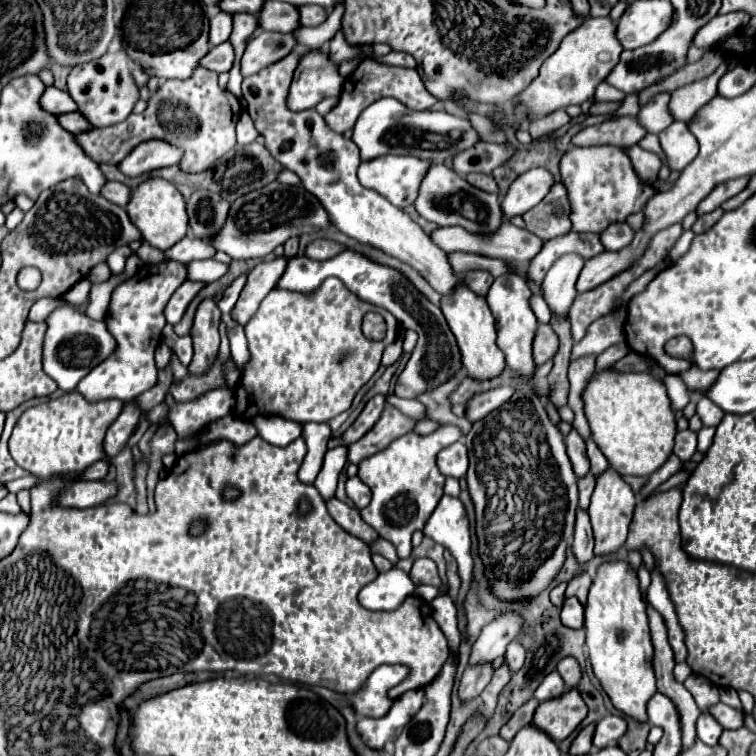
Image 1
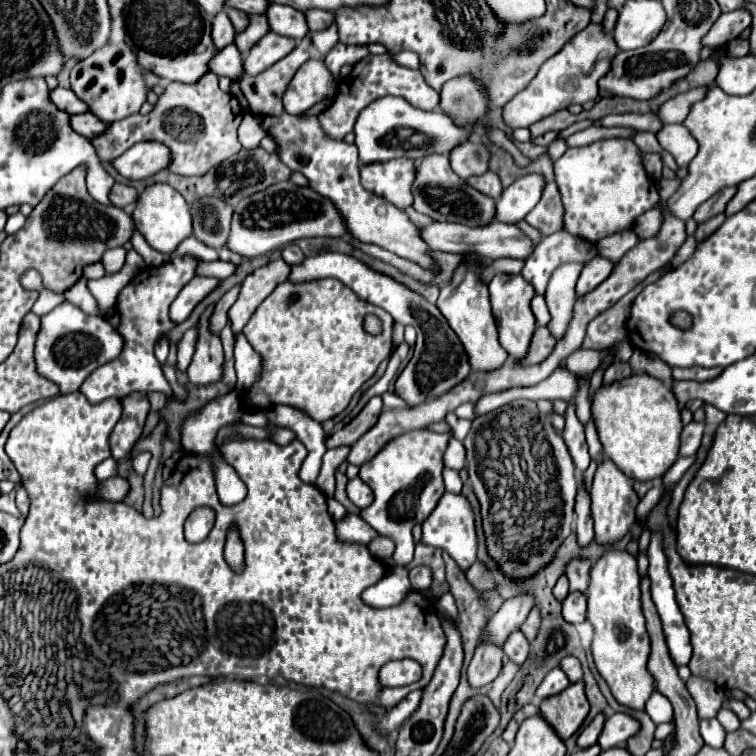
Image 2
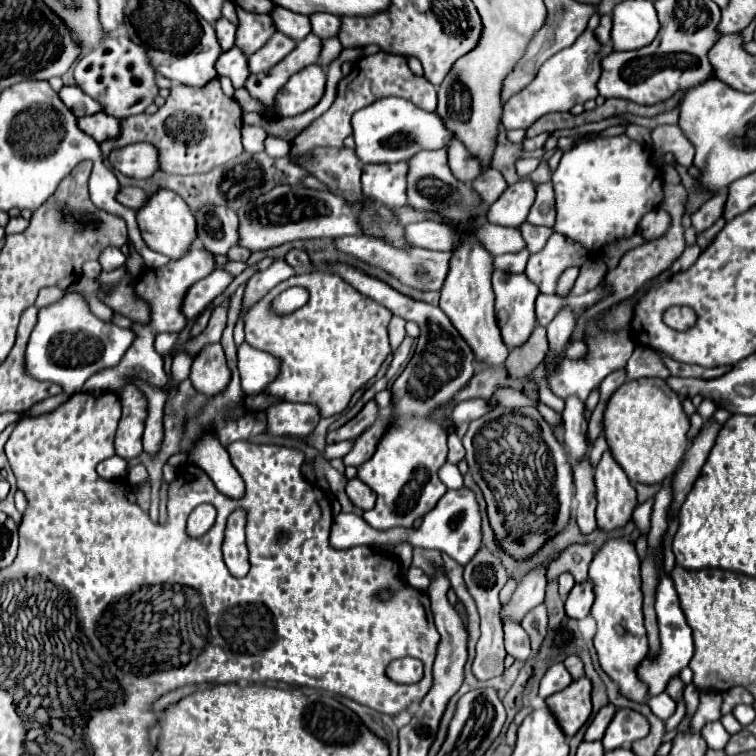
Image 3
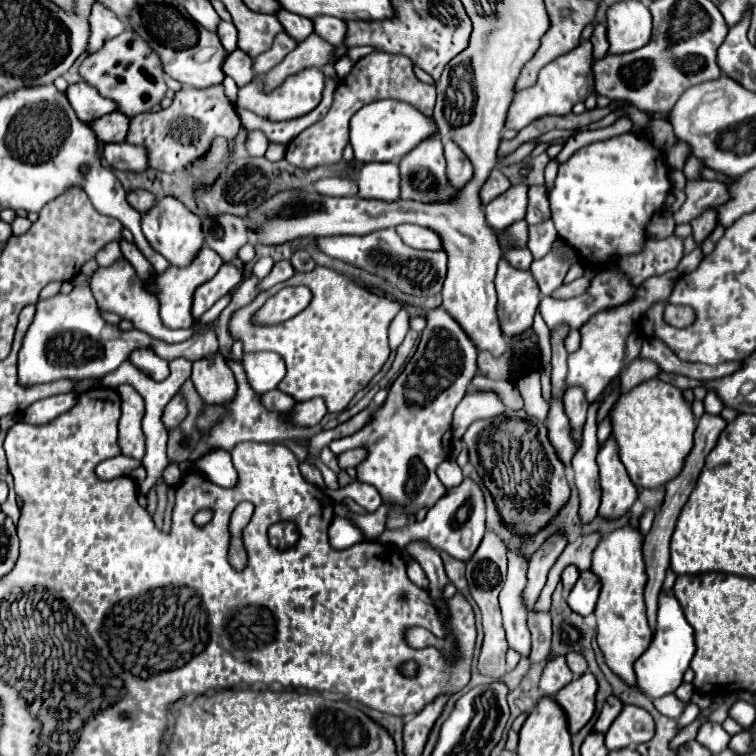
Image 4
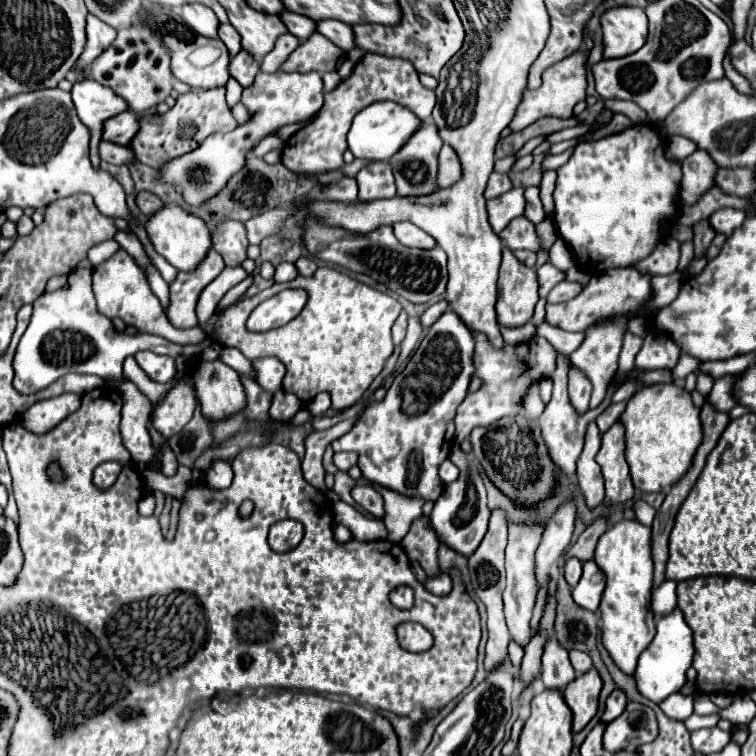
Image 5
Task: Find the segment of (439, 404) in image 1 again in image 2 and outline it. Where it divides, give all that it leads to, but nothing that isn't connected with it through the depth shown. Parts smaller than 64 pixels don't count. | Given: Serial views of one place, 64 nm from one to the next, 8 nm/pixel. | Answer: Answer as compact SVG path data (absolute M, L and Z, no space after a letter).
M449 413L445 417L445 421L449 424L453 431L454 437L463 441L471 429L470 420L458 420L454 413Z

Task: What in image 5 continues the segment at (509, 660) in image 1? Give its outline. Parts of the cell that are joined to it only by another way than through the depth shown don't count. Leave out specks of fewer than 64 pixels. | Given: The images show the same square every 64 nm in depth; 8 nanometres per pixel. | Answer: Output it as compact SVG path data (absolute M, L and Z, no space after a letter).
M532 524L508 528L508 546L506 546L506 578L508 578L508 584L504 588L502 600L504 600L504 616L506 616L506 626L510 630L510 638L522 648L532 638L530 618L532 618L532 608L534 608L534 600L538 594L538 586L536 586L536 578L534 578L534 552L540 544L540 538L542 538L542 528L532 526Z

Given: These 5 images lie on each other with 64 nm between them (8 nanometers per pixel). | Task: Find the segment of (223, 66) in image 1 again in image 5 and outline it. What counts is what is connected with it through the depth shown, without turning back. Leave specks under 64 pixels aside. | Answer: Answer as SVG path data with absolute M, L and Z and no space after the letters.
M240 50L228 64L228 72L232 78L240 82L240 86L250 86L254 82L254 76L260 72L260 64L246 52Z

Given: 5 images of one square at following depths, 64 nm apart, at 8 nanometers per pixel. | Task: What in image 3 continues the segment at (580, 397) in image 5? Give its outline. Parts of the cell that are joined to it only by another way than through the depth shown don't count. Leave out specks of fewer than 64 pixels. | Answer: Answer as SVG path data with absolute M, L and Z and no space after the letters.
M568 398L566 408L562 412L564 418L564 444L568 448L568 454L574 462L580 462L588 454L588 442L586 442L586 418L582 416L584 402L578 398Z

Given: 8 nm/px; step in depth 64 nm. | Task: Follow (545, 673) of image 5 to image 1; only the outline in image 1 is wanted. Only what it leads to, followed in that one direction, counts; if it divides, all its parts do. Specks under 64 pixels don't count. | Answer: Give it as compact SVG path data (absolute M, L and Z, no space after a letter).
M548 674L544 678L544 682L536 688L534 692L534 698L538 702L544 702L544 700L552 700L552 698L558 698L564 694L564 682L560 678L560 674Z

